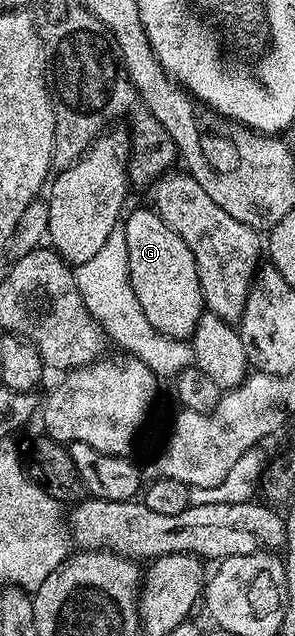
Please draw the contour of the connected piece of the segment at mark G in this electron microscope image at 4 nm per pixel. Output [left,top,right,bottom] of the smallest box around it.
[124,208,204,340]

